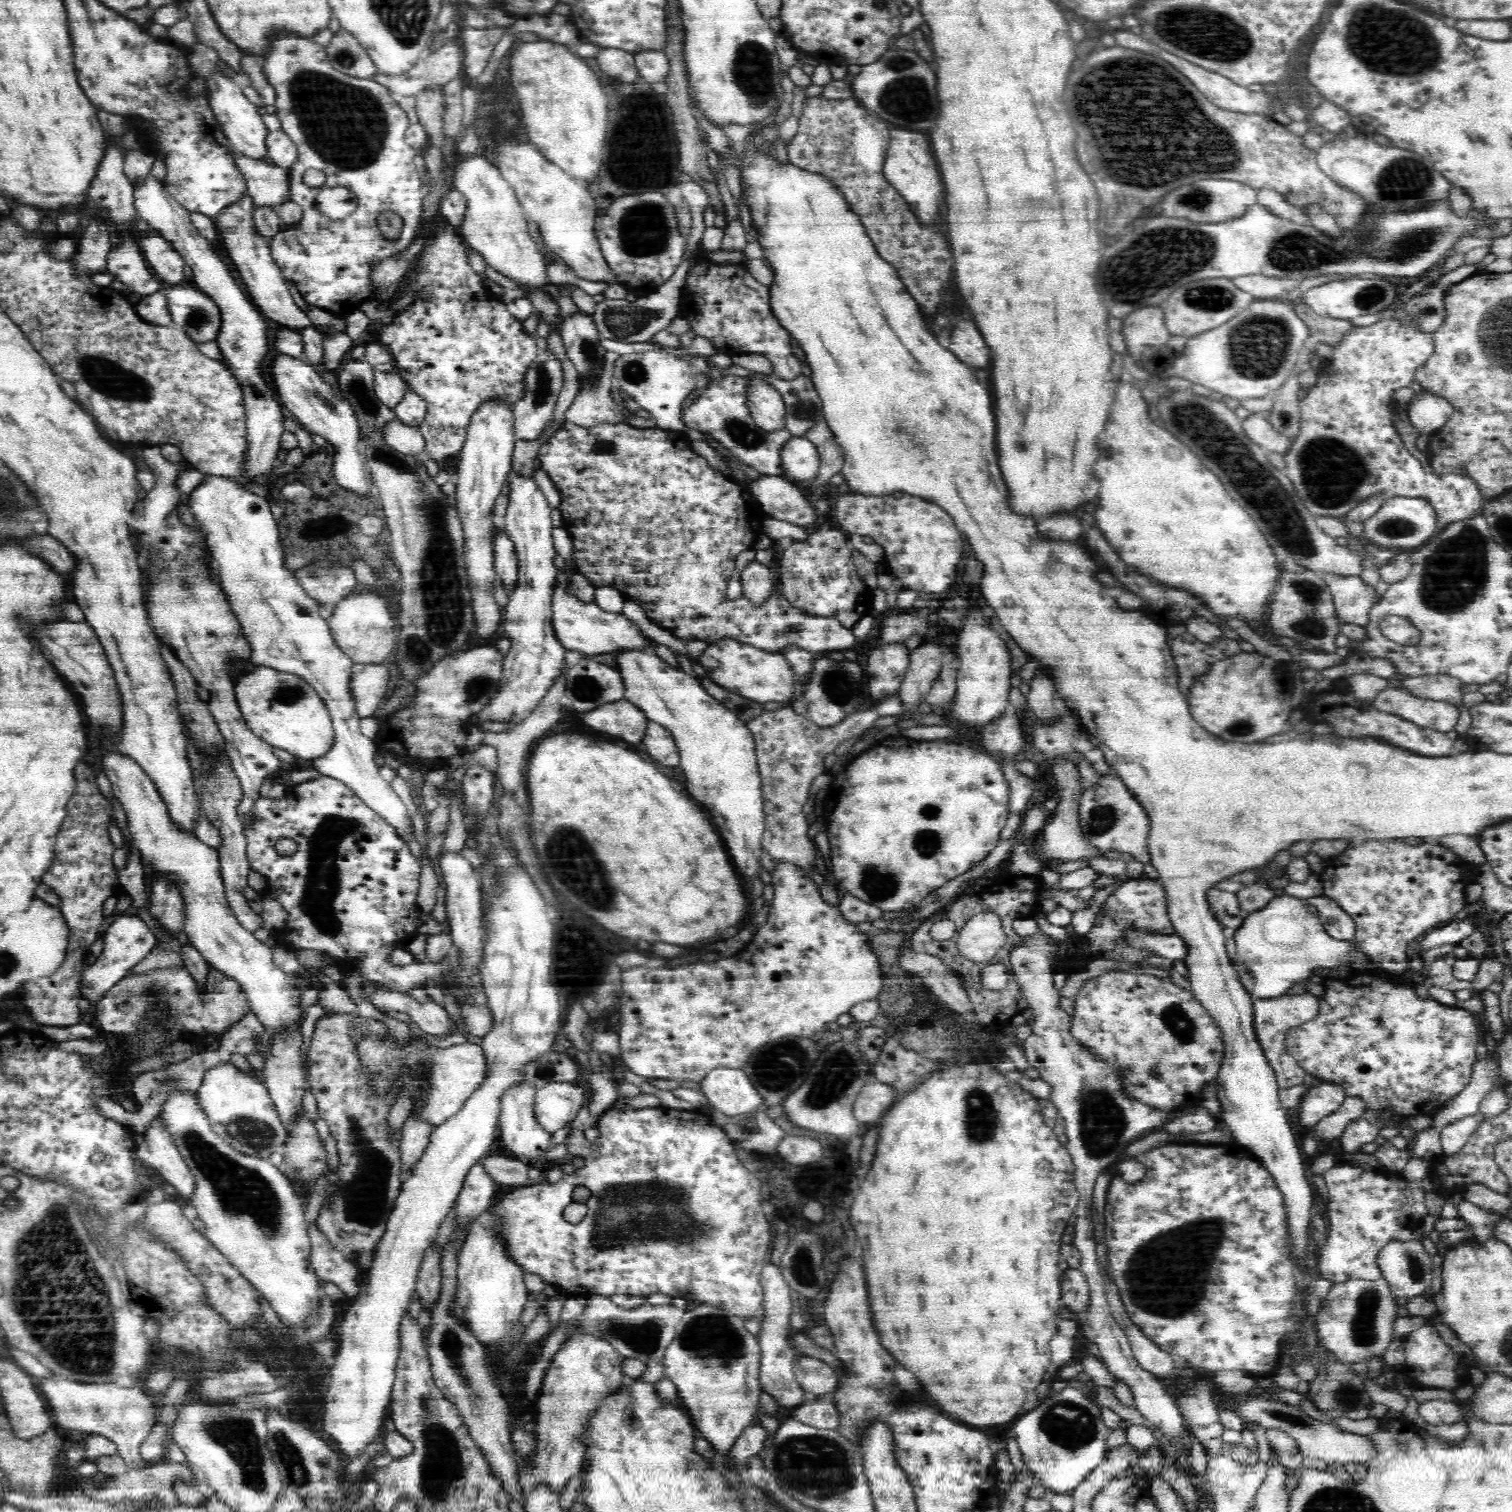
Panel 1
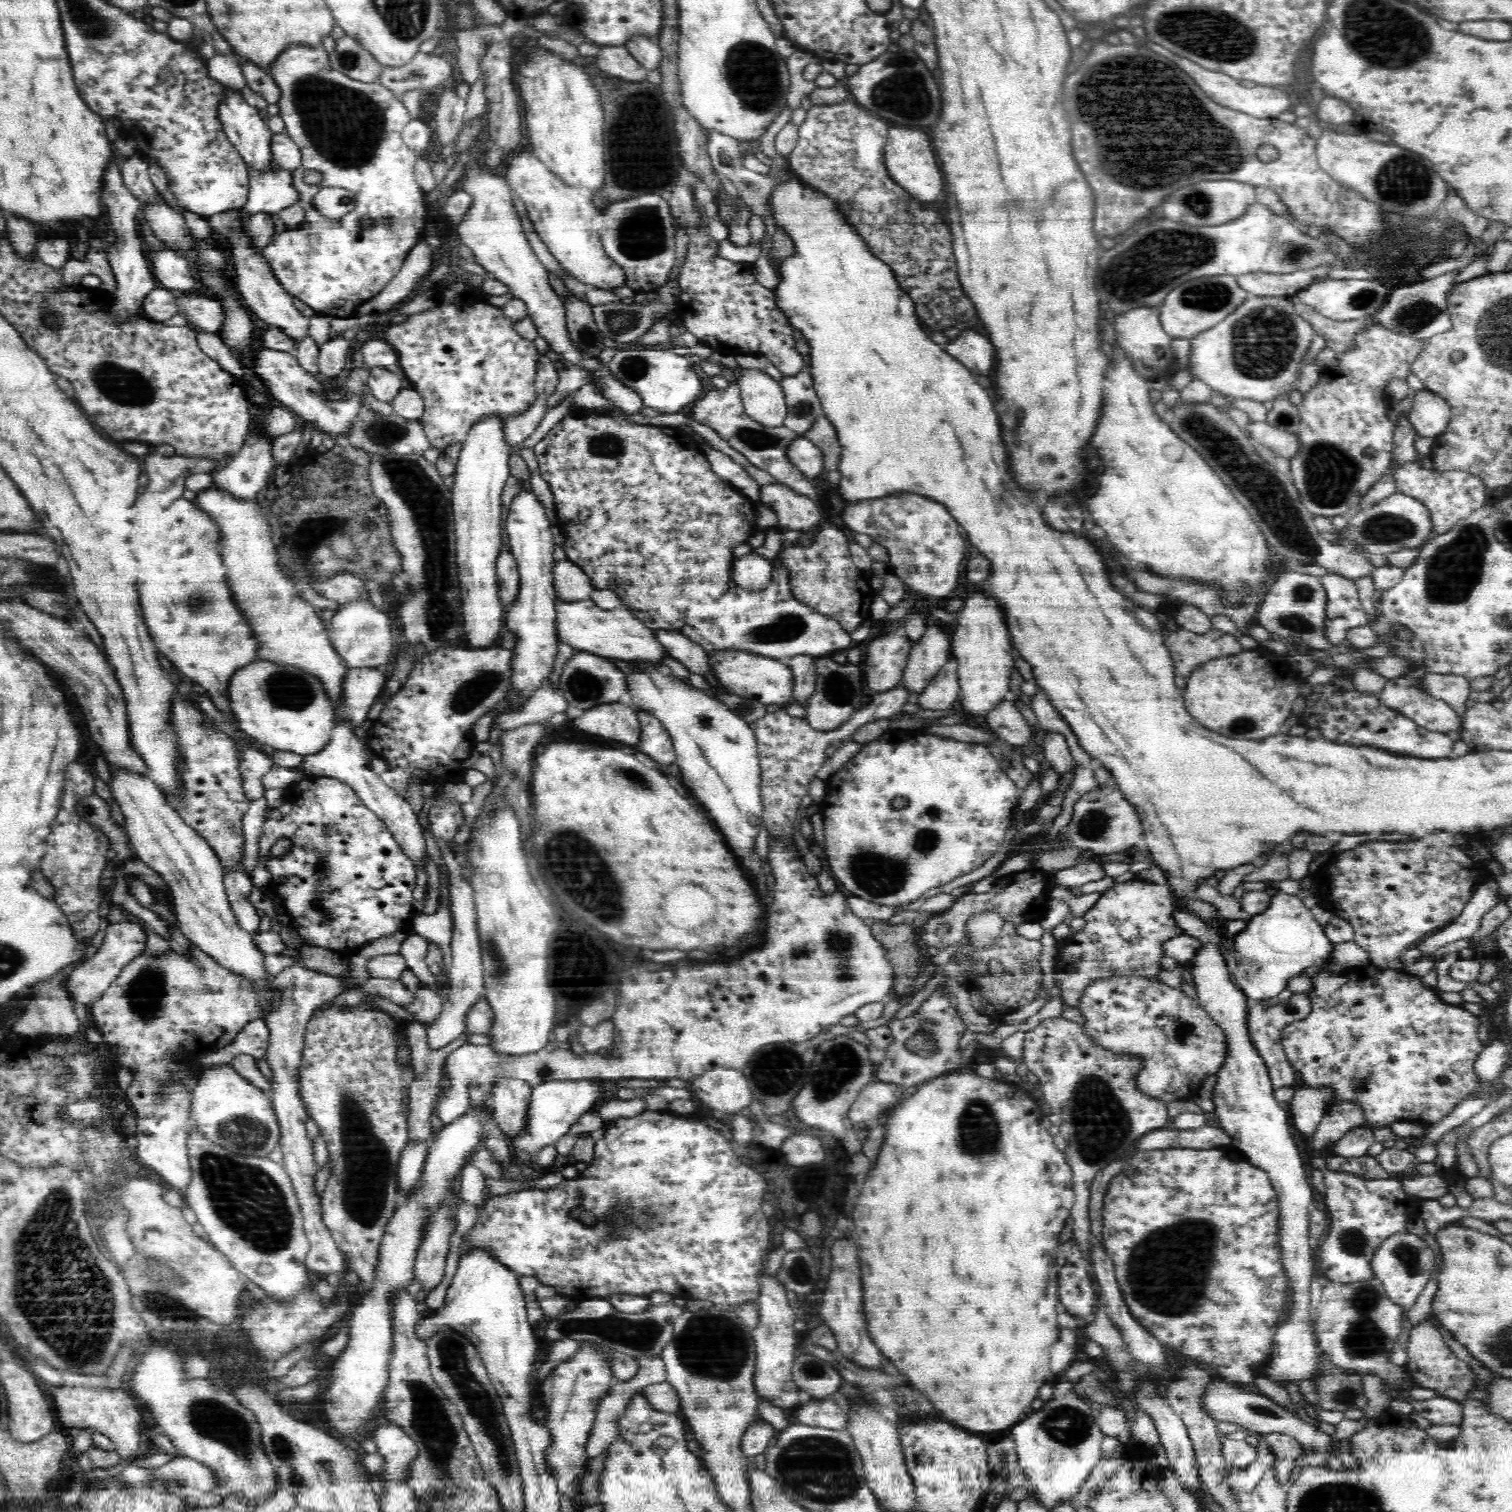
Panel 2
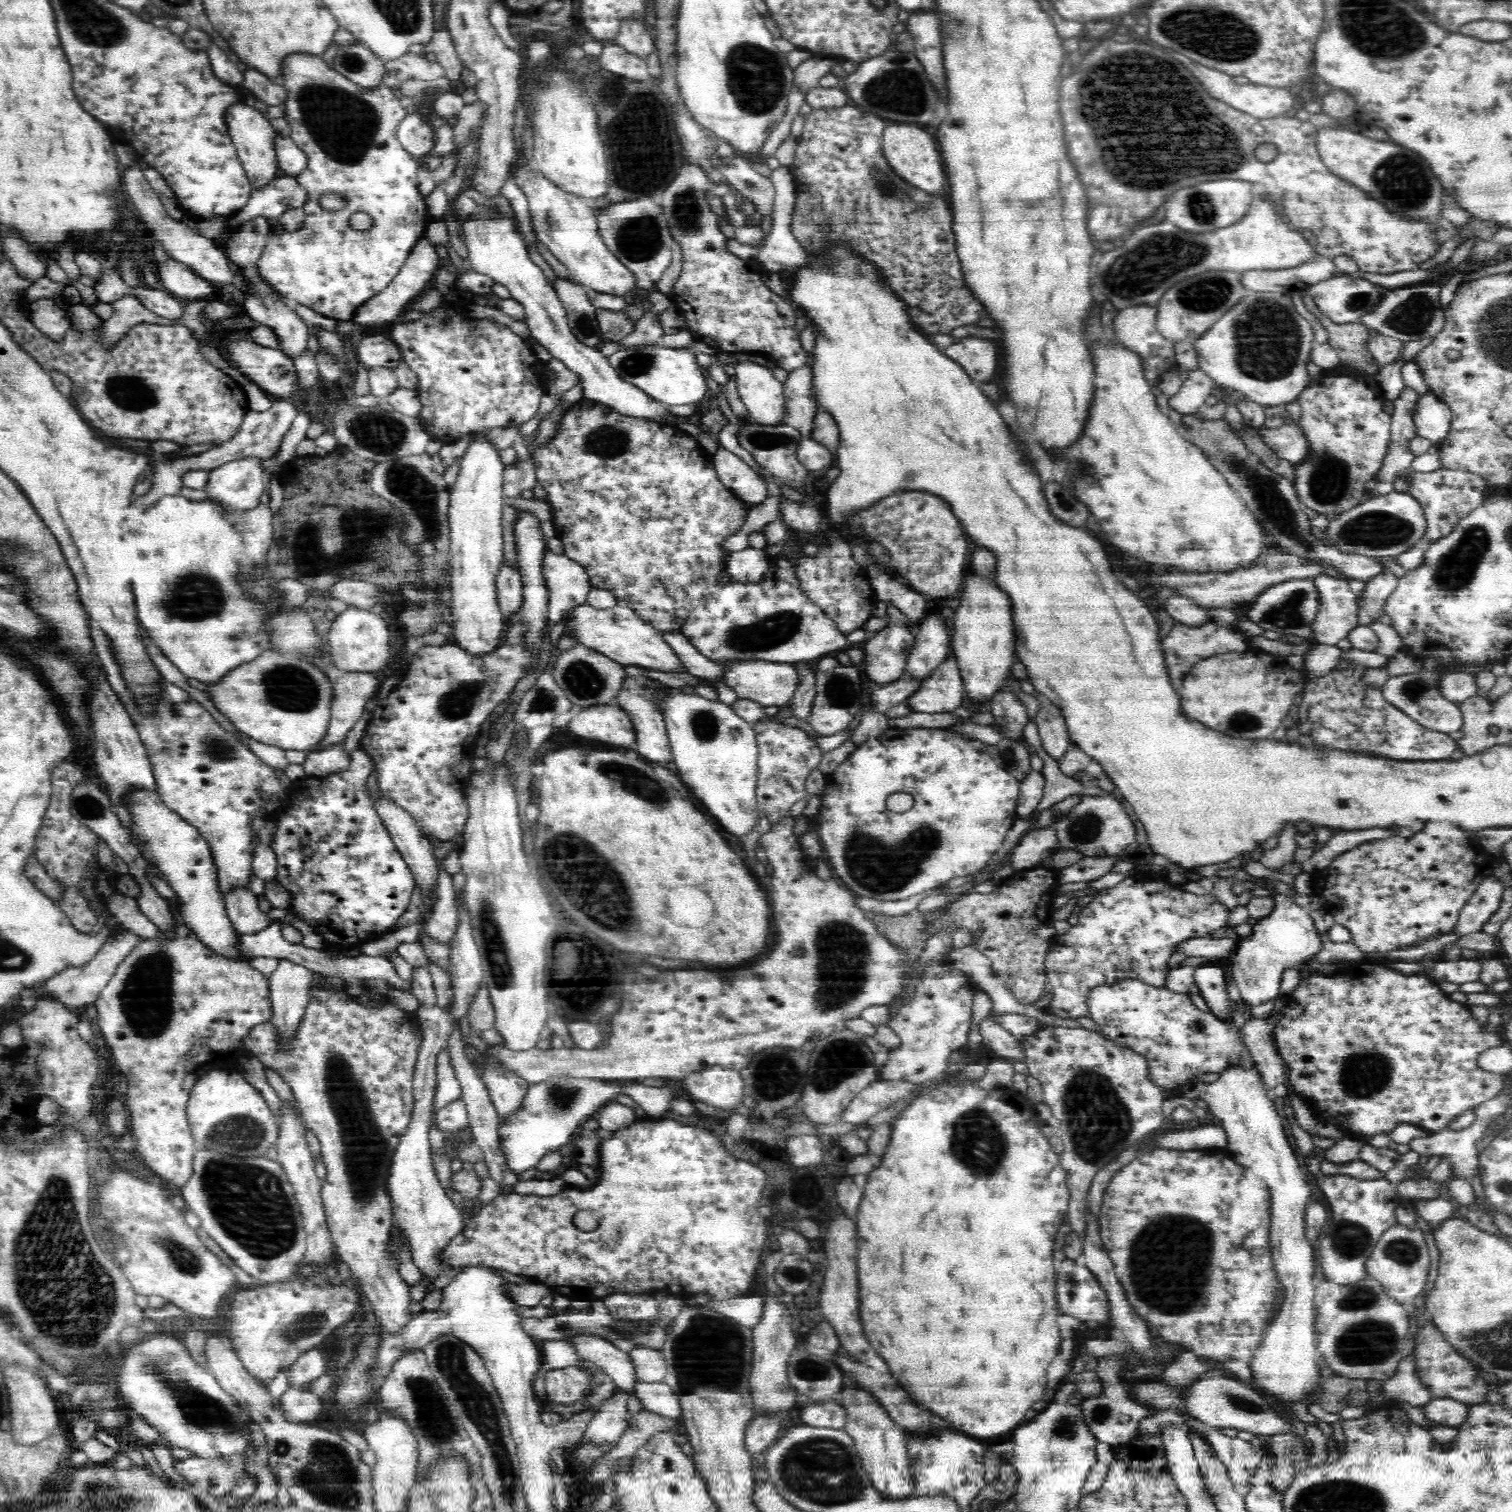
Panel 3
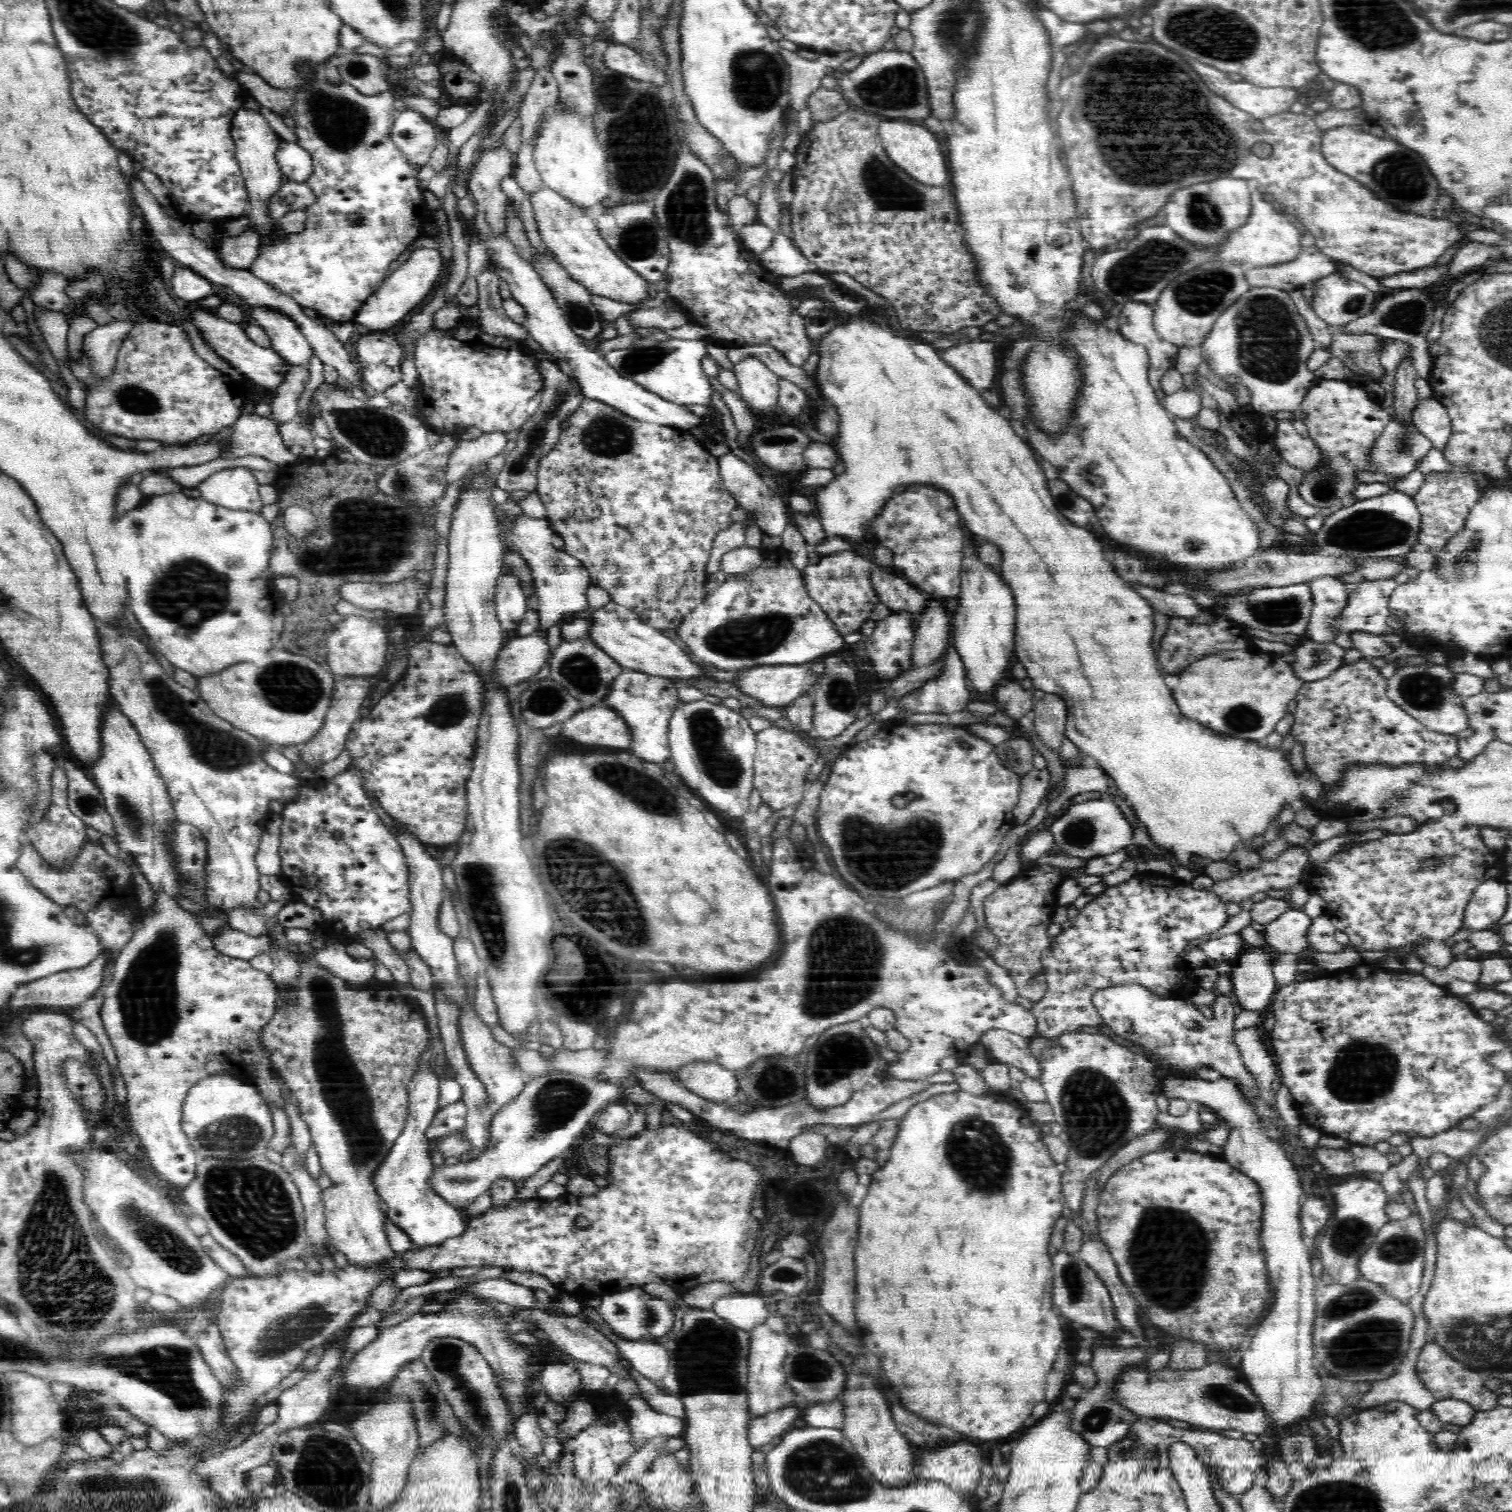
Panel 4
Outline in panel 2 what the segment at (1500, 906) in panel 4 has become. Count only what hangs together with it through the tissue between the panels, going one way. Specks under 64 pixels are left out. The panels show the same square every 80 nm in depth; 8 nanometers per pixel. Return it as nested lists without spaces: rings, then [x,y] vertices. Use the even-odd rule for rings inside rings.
[[[1494,878],[1477,887],[1462,912],[1457,916],[1456,922],[1447,926],[1446,930],[1432,934],[1432,938],[1426,938],[1424,942],[1420,942],[1417,946],[1418,950],[1424,954],[1432,954],[1444,944],[1471,938],[1479,930],[1482,917],[1496,906],[1498,891],[1499,888]]]

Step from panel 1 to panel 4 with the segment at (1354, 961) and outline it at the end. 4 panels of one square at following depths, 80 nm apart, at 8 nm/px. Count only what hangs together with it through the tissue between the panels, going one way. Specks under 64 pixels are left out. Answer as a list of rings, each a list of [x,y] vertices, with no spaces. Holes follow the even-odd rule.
[[[1292,906],[1272,923],[1264,925],[1265,944],[1282,954],[1306,954],[1311,948],[1309,928],[1311,918],[1303,908]],[[1260,947],[1238,954],[1231,968],[1231,981],[1232,991],[1242,1008],[1263,1013],[1271,1005],[1278,988],[1272,973],[1272,959]]]

